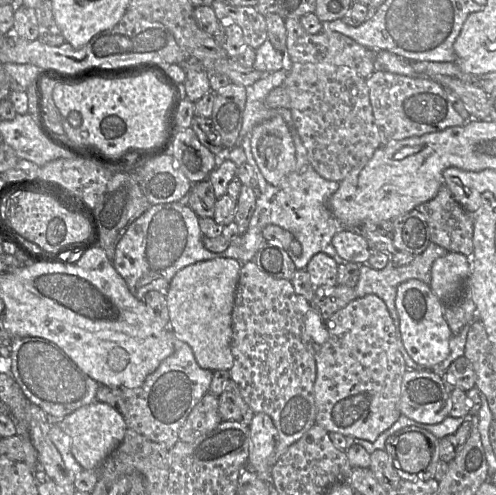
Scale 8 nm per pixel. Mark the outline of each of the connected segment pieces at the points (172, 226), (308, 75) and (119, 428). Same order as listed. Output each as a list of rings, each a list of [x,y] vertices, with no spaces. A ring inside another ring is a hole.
[[[174,202],[151,205],[147,211],[128,226],[117,243],[113,266],[135,298],[143,301],[145,294],[152,290],[165,293],[178,271],[186,266],[215,258],[213,252],[207,250],[203,244],[198,221],[199,217],[188,205]]]
[[[294,63],[286,72],[283,86],[290,96],[292,118],[308,159],[321,177],[340,183],[382,147],[366,79],[349,67],[329,63]]]
[[[95,401],[59,421],[58,426],[71,439],[71,453],[83,470],[98,470],[106,457],[121,443],[127,430],[124,417],[111,406]]]

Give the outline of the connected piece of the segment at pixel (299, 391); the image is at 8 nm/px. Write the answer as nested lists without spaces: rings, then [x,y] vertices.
[[[253,261],[242,265],[232,311],[231,351],[234,364],[229,370],[230,379],[238,385],[242,397],[254,413],[265,413],[271,417],[278,432],[276,461],[316,424],[314,384],[317,368],[313,343],[325,343],[327,338],[324,320],[310,302],[295,292],[291,281],[270,277]]]

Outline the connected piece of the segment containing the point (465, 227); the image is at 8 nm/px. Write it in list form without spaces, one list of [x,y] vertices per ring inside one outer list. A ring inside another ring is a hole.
[[[443,184],[437,195],[416,208],[426,219],[431,242],[447,252],[473,254],[473,214],[465,210]]]

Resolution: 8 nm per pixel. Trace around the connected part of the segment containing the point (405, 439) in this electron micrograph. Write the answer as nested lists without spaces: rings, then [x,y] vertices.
[[[416,431],[401,434],[396,454],[401,469],[411,474],[426,469],[431,460],[431,450],[426,438]]]

